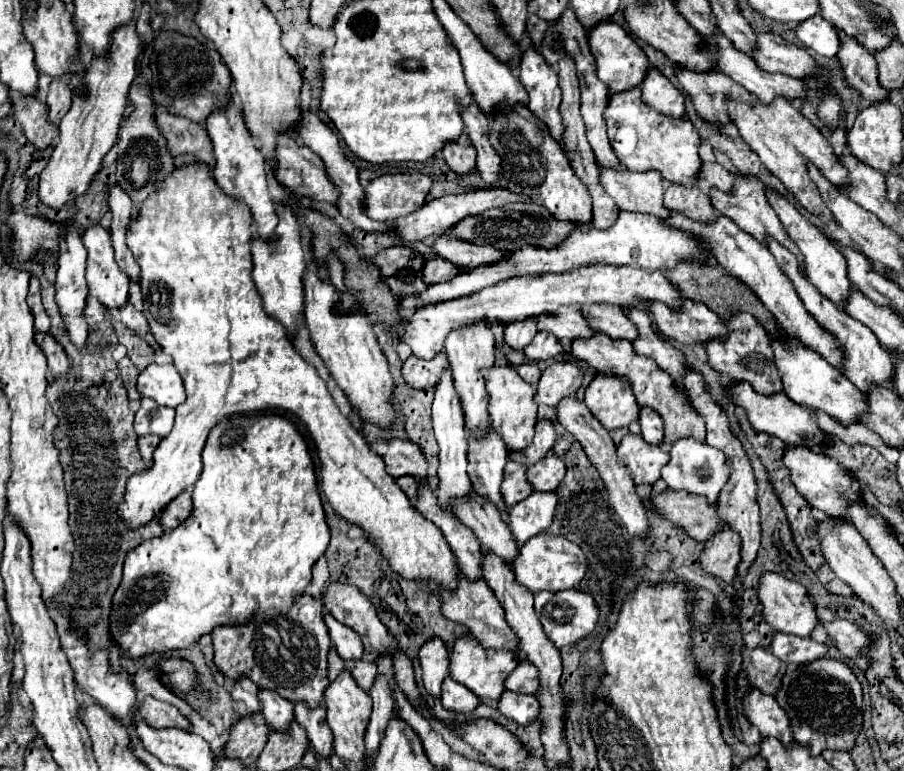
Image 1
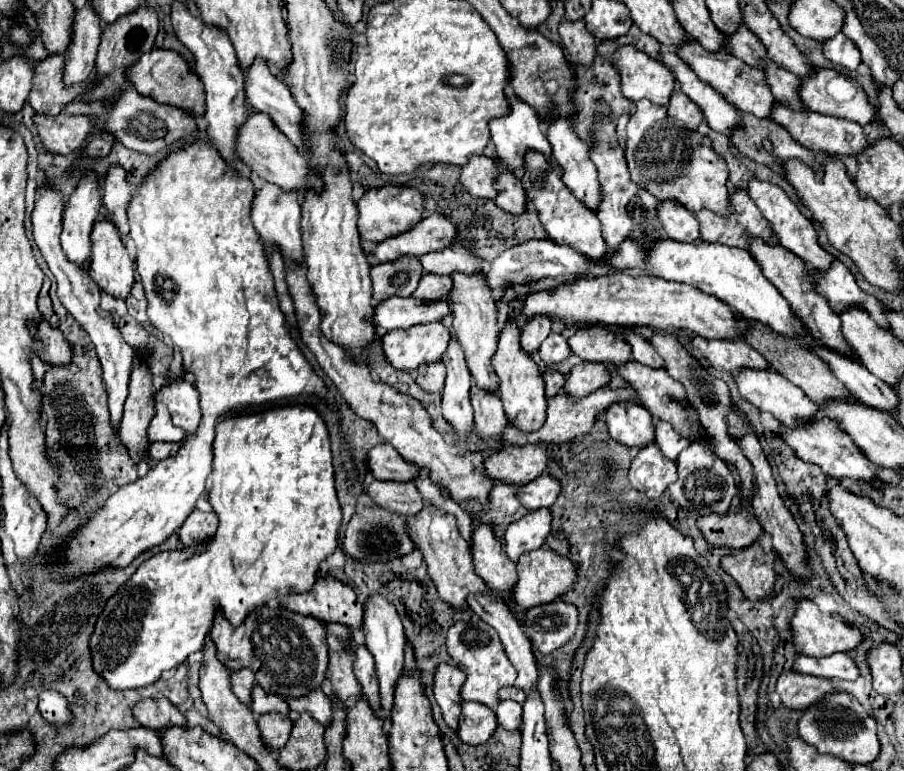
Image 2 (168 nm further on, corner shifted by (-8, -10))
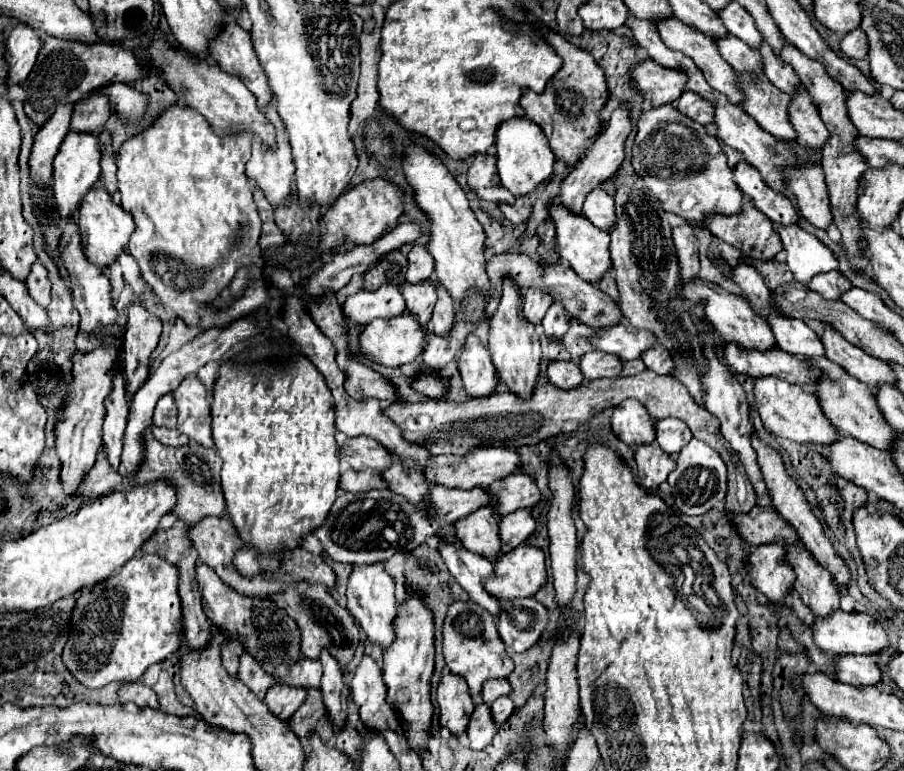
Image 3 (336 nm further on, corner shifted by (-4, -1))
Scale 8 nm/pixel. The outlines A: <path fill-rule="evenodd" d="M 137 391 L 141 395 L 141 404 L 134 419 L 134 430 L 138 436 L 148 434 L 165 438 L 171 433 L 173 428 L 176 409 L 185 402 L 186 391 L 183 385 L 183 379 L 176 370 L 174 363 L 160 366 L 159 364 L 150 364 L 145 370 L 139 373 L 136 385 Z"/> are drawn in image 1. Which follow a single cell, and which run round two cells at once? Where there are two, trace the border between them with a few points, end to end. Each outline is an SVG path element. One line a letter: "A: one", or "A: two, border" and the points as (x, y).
A: two, border (142, 397), (150, 397), (160, 405), (167, 405), (175, 409)

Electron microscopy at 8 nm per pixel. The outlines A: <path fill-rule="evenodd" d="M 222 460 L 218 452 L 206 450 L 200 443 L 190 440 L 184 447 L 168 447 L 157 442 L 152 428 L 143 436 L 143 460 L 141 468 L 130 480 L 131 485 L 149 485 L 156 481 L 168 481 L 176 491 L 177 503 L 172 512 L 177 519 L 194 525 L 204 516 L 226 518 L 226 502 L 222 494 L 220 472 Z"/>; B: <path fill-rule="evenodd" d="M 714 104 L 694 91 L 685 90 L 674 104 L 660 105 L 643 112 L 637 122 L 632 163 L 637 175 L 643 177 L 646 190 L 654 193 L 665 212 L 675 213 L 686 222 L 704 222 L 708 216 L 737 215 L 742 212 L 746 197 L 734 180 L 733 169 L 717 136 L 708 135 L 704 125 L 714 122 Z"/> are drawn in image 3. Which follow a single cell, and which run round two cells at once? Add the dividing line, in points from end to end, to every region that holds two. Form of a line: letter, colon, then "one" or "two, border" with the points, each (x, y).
A: one
B: two, border (674, 104), (682, 113), (703, 125)

